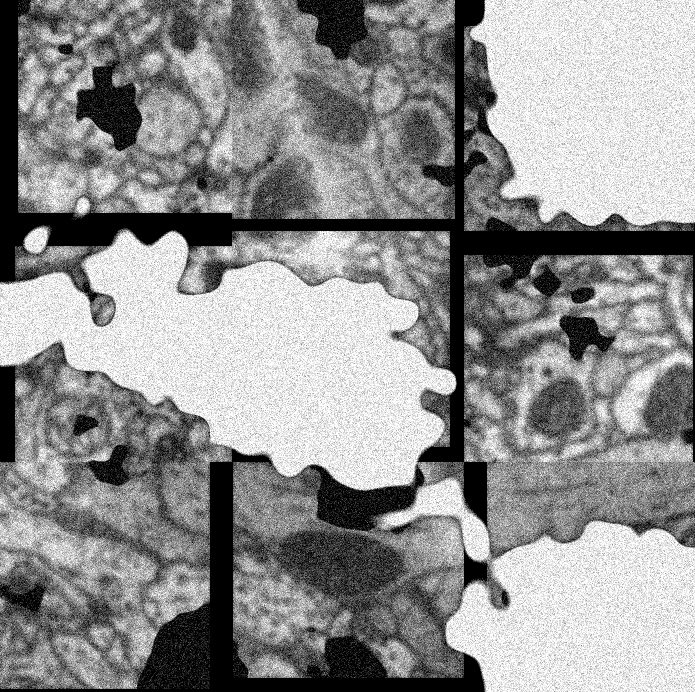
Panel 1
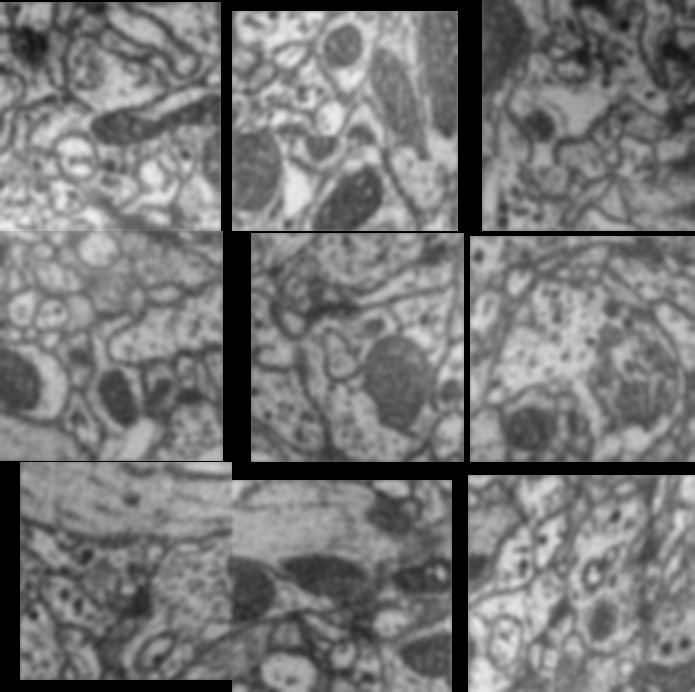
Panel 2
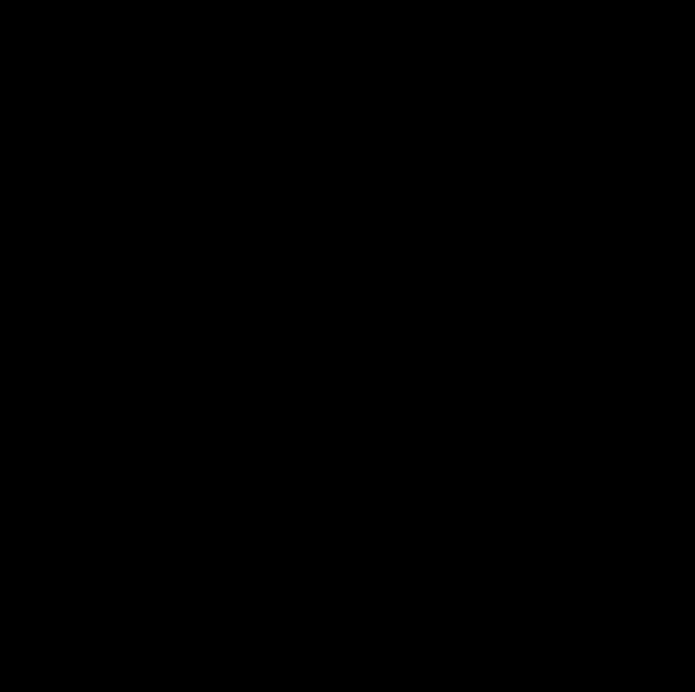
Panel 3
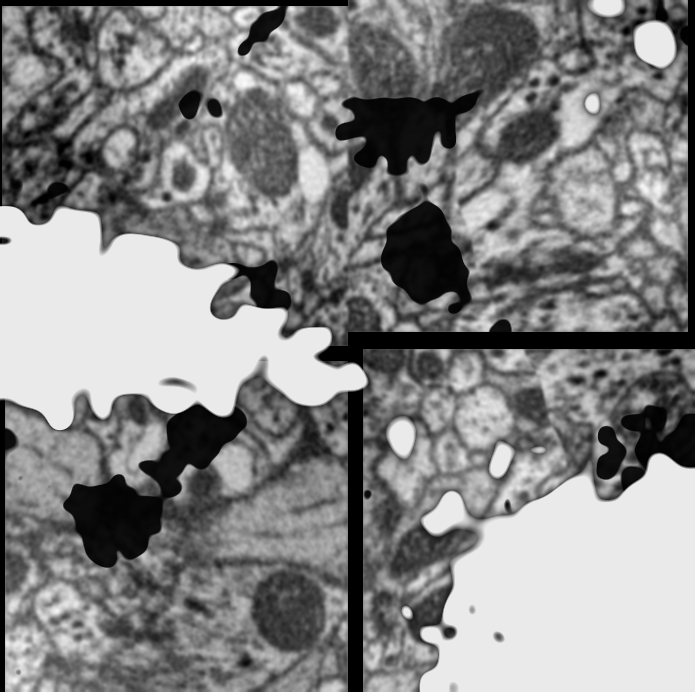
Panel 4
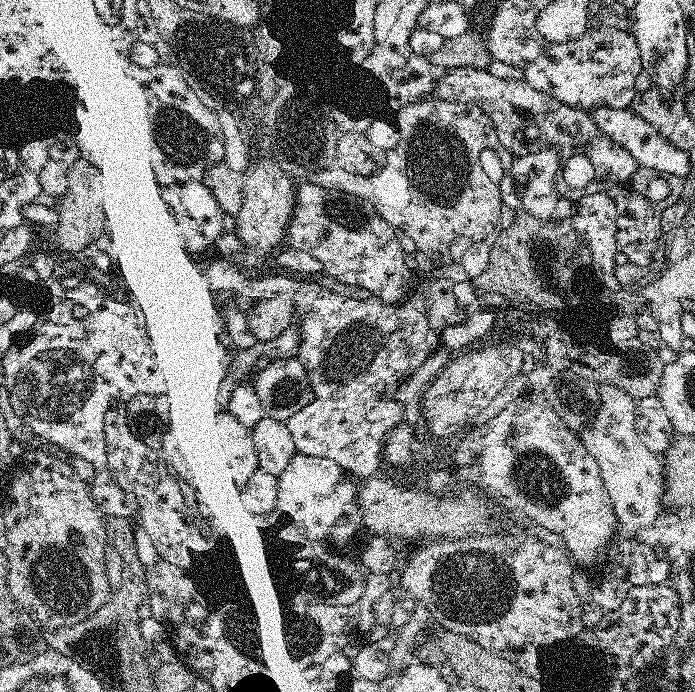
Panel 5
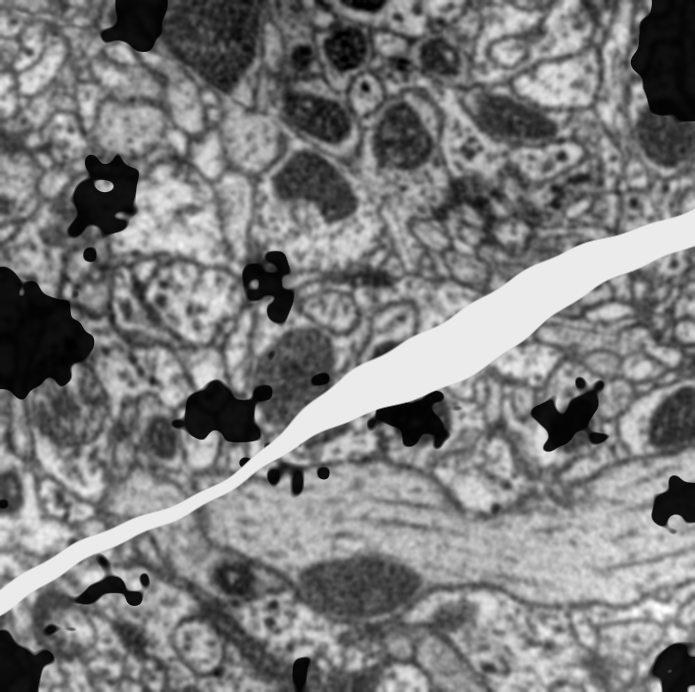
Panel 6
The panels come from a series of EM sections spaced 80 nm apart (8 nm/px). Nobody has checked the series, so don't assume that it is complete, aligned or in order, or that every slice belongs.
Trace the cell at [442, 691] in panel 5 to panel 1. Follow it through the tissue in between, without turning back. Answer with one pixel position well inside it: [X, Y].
[390, 663]

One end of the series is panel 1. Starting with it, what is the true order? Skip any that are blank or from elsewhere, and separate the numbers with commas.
1, 6, 2, 4, 5

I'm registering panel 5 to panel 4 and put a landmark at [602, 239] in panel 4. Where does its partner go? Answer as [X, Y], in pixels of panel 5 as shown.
[75, 242]

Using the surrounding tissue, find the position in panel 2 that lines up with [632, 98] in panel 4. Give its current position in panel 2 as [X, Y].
[626, 109]

